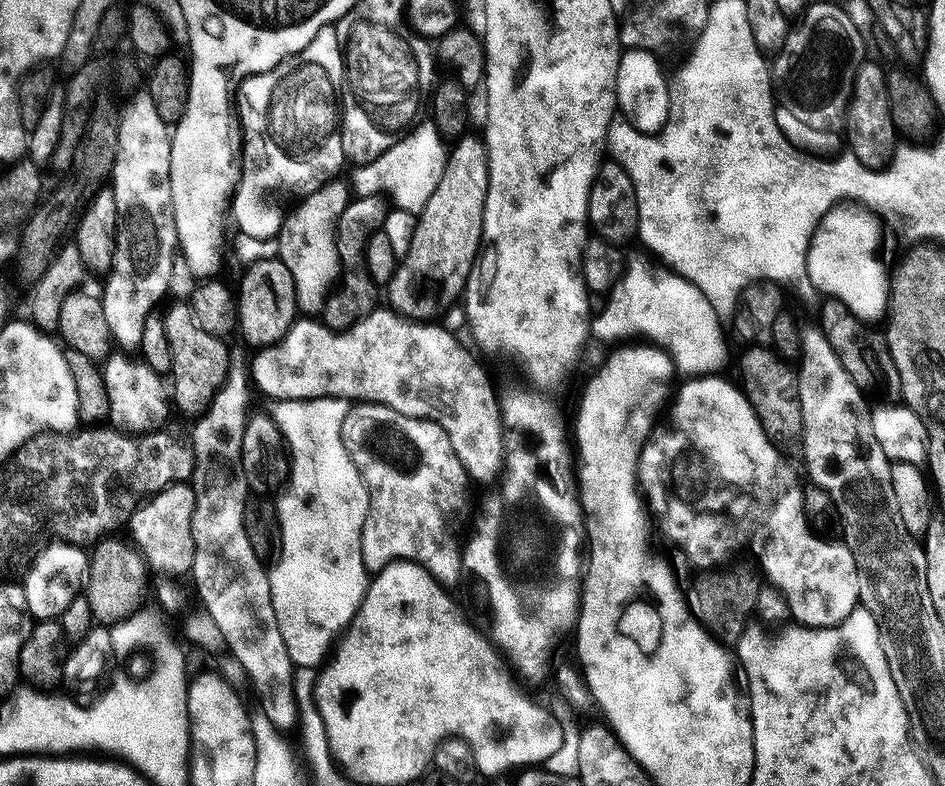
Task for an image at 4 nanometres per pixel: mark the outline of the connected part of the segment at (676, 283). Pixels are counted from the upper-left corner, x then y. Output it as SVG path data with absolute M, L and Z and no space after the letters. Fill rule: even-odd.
M640 256L629 258L620 281L618 276L607 293L608 305L597 314L596 321L595 316L591 321L591 331L608 340L618 340L614 342L639 337L636 335L641 332L645 341L667 352L677 373L685 372L683 375L688 378L719 373L724 364L721 317L689 280L663 266L652 264L647 264Z

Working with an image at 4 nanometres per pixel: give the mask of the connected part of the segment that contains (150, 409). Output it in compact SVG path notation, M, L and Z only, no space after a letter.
M116 350L116 353L102 364L102 383L108 392L108 420L111 427L123 433L145 434L152 430L149 424L158 428L165 423L170 408L170 396L164 393L164 384L160 376L148 364L140 360L131 360L131 355Z

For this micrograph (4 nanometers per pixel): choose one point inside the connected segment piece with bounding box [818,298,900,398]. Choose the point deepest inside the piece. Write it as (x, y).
(863, 353)

